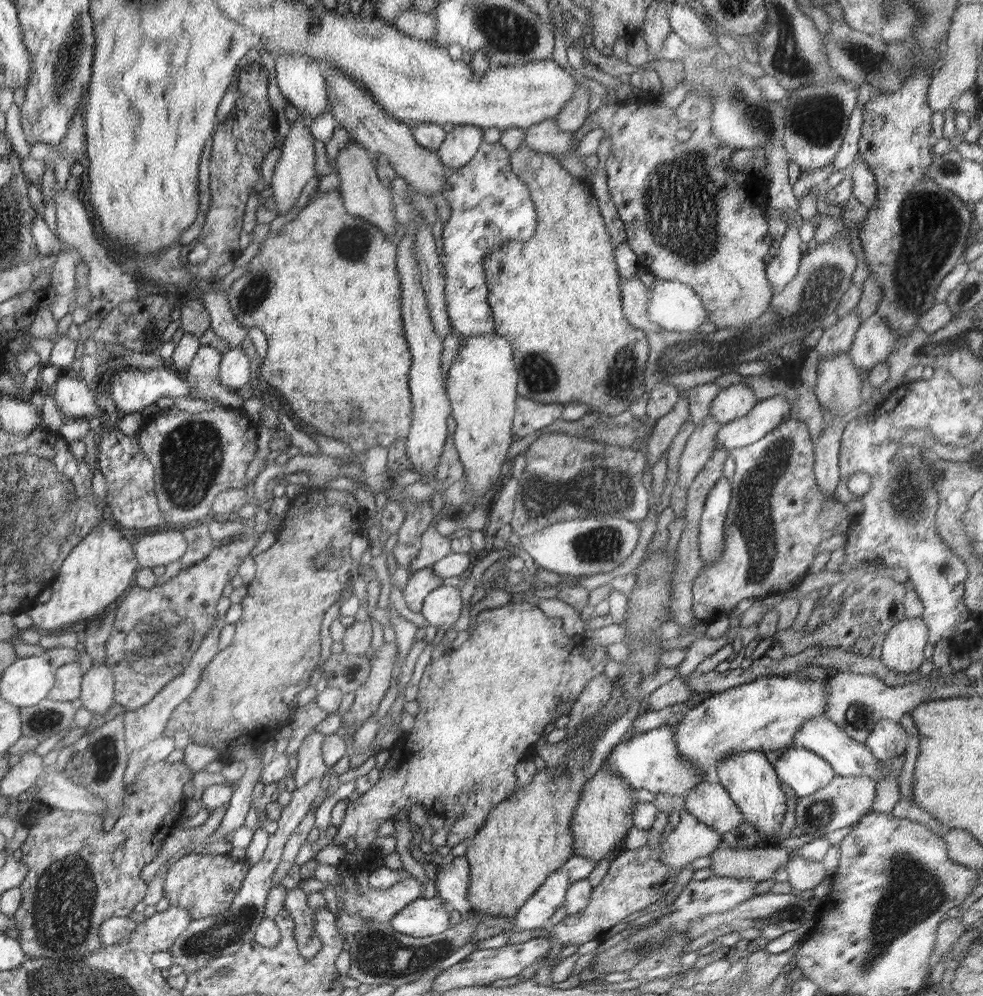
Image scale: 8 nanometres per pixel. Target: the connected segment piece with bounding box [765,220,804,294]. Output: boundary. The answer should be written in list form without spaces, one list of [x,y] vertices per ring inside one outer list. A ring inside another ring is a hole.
[[[793,220],[786,221],[788,227],[785,235],[780,240],[778,252],[765,268],[766,276],[774,294],[780,294],[782,290],[795,278],[799,271],[800,261],[803,253],[797,223]]]

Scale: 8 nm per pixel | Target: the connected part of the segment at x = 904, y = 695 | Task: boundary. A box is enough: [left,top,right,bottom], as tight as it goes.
[824,668,956,743]

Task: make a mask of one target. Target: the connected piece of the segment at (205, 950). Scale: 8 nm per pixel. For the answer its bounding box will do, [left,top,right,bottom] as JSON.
[170,779,322,977]

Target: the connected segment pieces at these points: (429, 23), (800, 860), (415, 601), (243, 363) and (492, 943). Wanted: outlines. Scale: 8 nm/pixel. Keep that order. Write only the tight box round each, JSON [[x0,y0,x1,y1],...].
[[391,9,437,41],[786,853,826,893],[403,567,443,612],[219,348,250,392],[475,855,598,951]]

